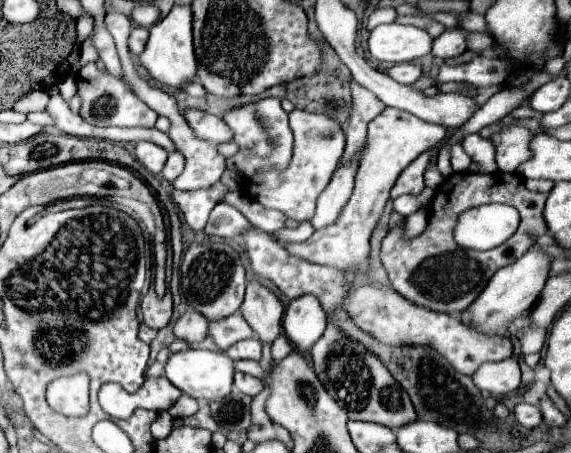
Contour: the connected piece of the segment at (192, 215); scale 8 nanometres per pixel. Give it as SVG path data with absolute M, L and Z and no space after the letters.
M221 181L217 182L208 189L195 191L172 190L172 200L184 214L186 224L192 230L204 230L208 214L214 206L219 203L229 190Z

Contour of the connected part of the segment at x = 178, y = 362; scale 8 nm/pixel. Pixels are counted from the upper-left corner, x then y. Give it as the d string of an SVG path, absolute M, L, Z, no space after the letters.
M184 350L170 354L166 362L166 372L164 376L184 394L196 398L196 400L222 400L230 394L232 390L232 376L234 376L234 366L232 360L224 352L214 352L214 350Z

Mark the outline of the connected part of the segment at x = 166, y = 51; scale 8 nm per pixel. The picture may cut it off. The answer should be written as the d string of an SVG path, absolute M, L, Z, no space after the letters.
M188 4L174 6L168 16L150 28L150 38L146 50L140 56L140 64L150 72L150 76L164 86L182 88L186 82L196 80L196 58L192 48L192 8Z

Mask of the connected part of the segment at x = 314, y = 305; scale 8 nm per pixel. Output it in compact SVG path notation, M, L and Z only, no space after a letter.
M304 294L288 304L282 326L294 348L304 354L324 334L326 314L316 296Z

